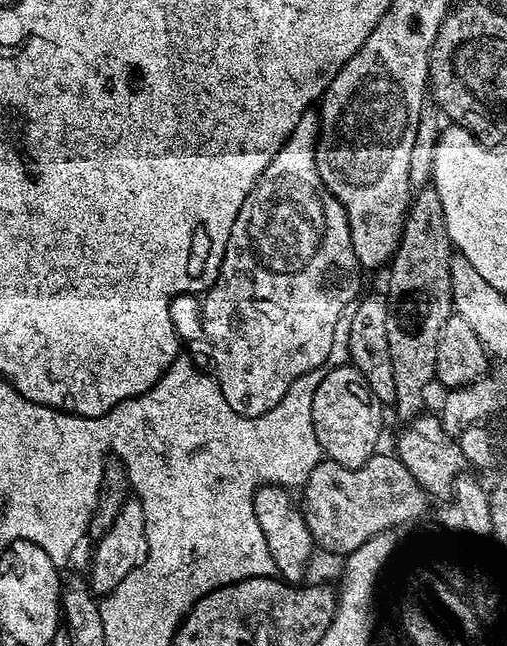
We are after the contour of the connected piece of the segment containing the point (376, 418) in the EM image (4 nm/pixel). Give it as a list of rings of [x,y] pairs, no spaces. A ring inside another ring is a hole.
[[[328,368],[318,390],[314,390],[312,407],[314,434],[320,443],[321,453],[336,464],[360,468],[371,456],[377,455],[380,431],[384,428],[384,412],[357,368]]]

